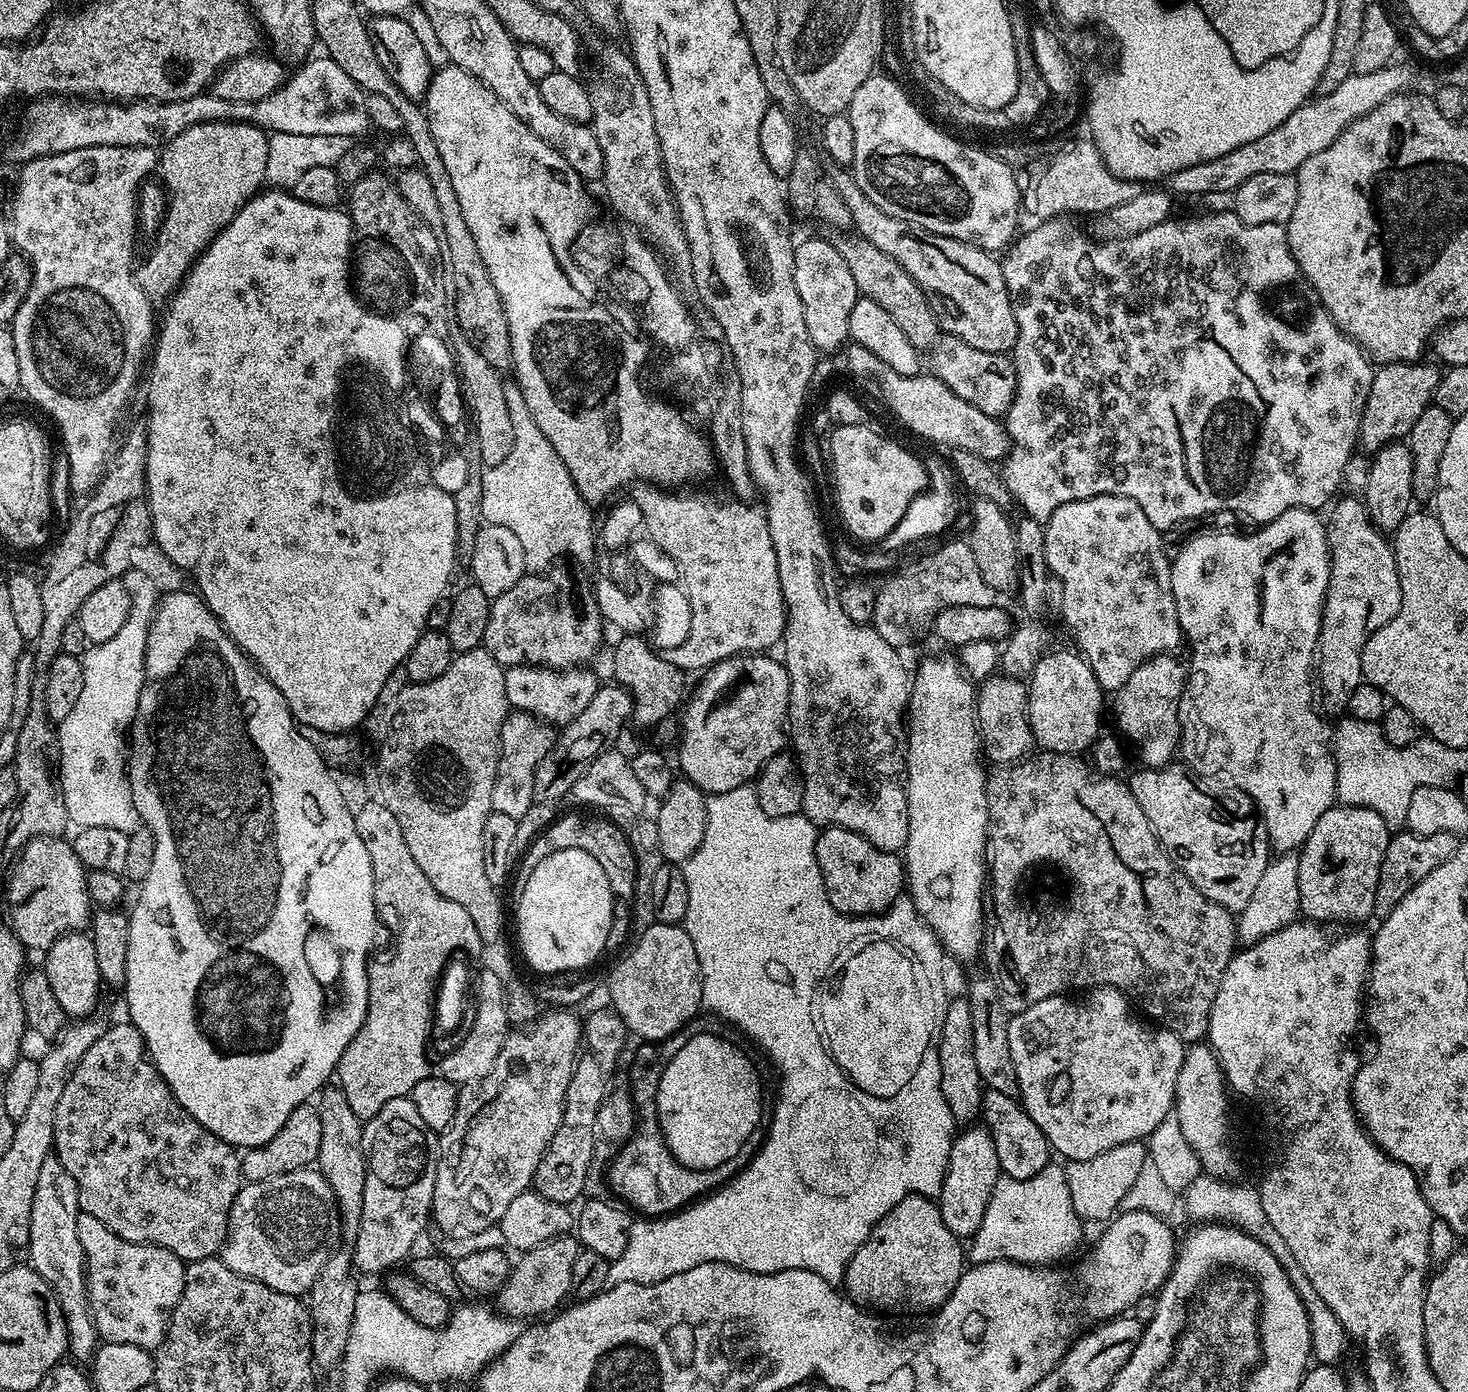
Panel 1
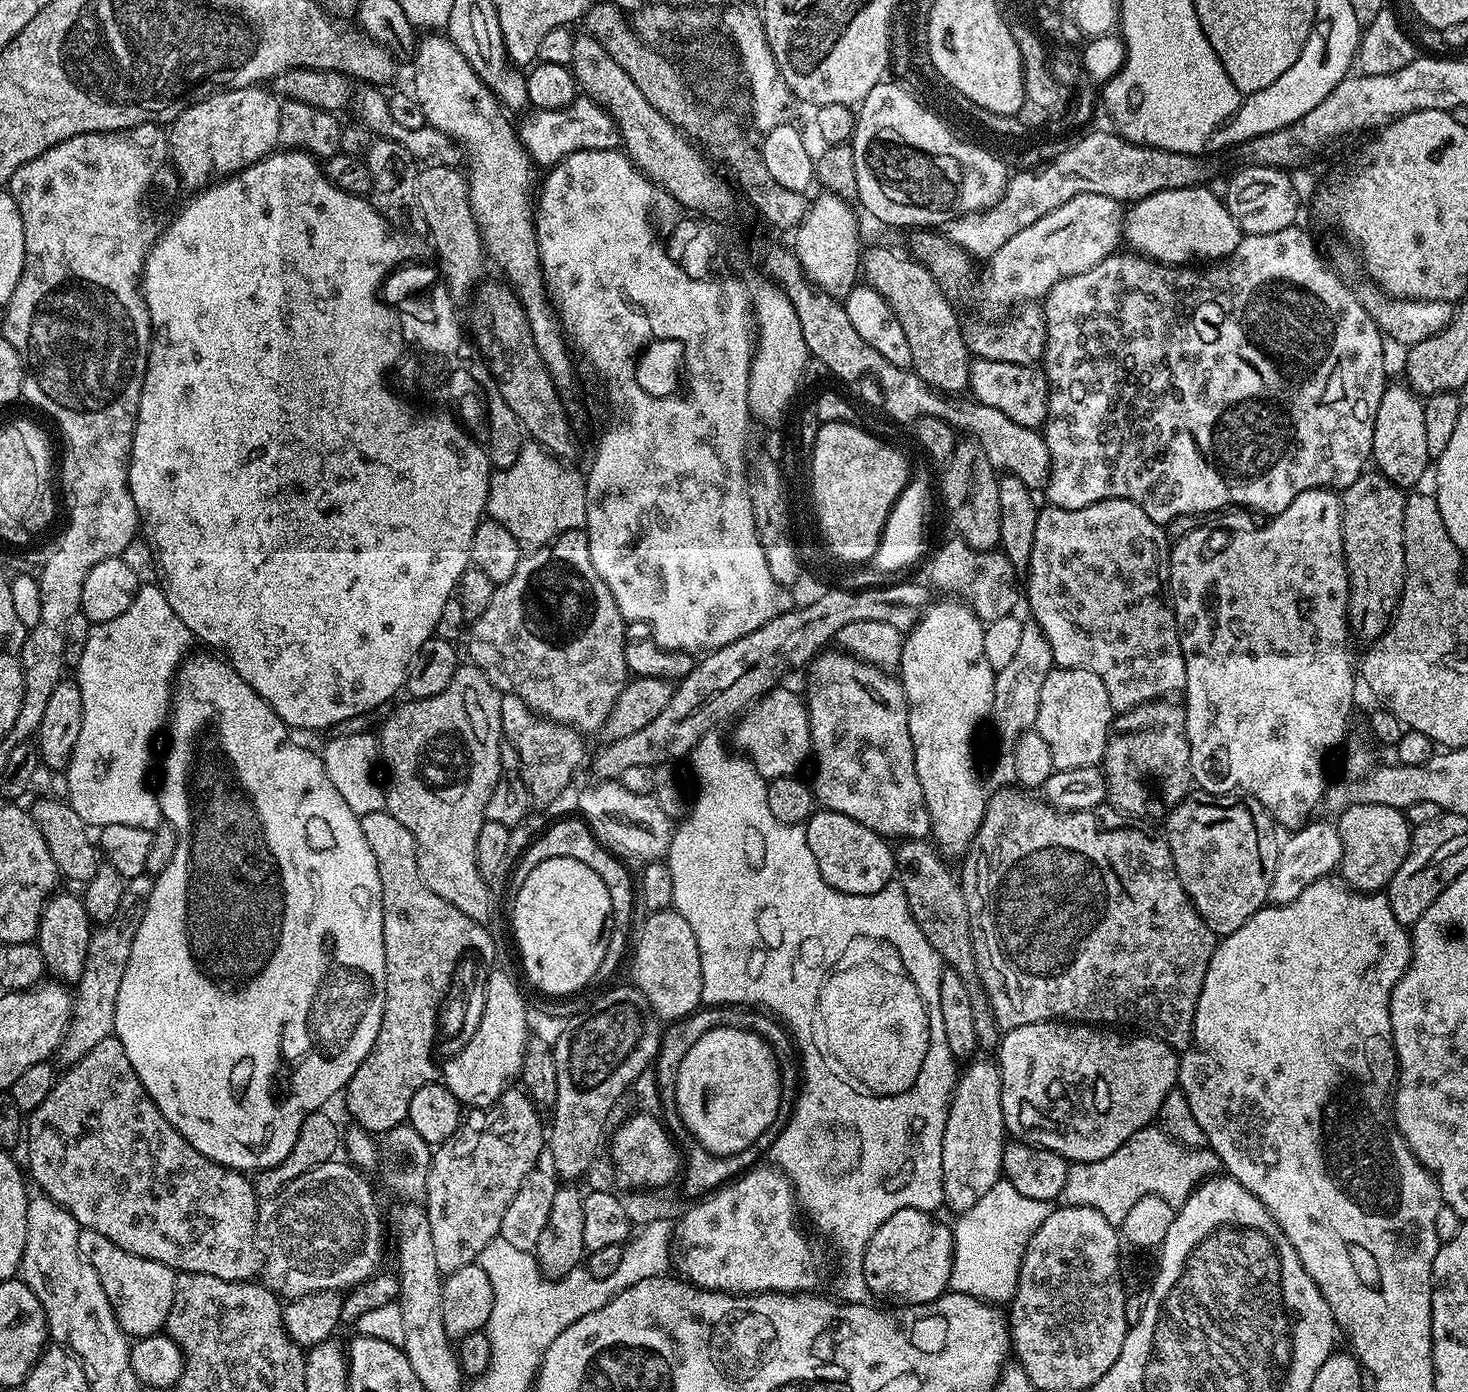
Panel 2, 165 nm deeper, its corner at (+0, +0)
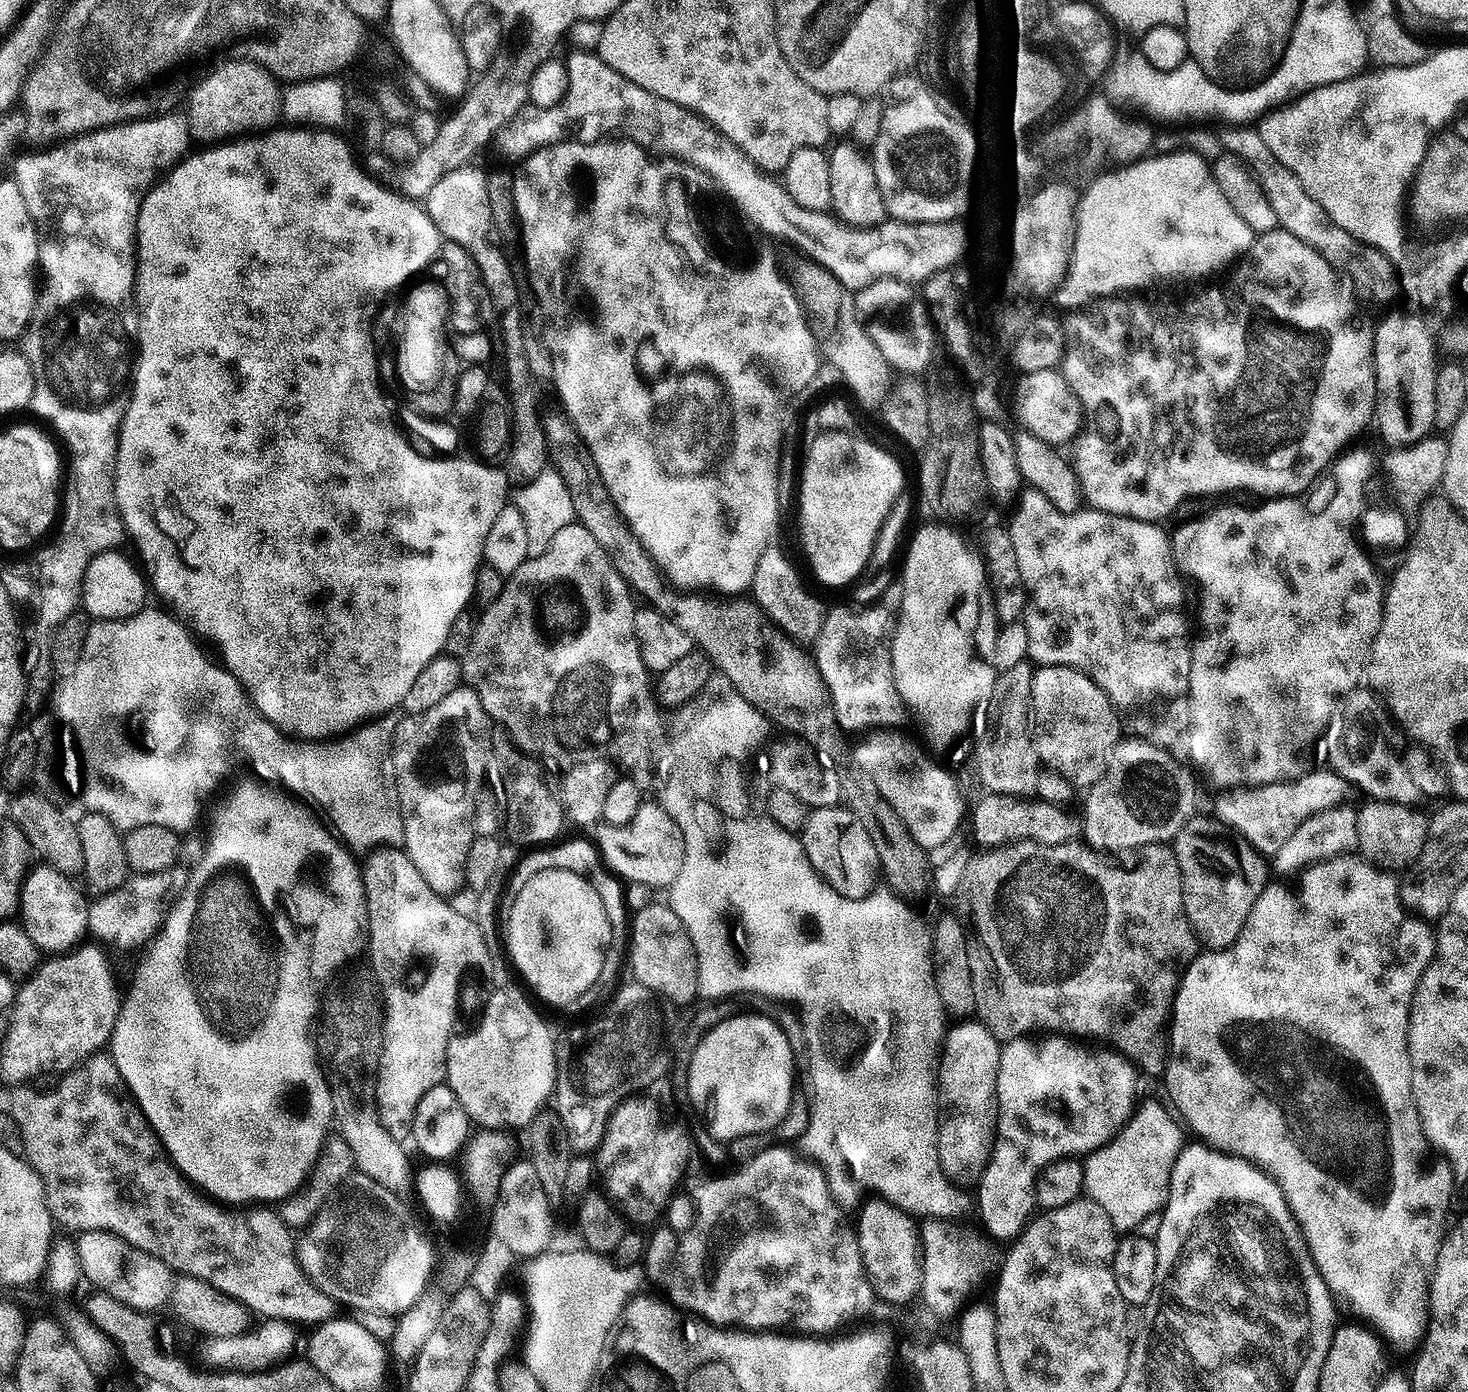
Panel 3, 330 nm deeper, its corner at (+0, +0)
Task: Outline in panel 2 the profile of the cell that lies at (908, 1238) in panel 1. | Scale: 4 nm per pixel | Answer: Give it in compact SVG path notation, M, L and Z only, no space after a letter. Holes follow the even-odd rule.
M898 1210L870 1238L864 1255L864 1277L873 1297L892 1306L929 1304L949 1291L948 1279L952 1269L952 1230L939 1224L930 1212Z

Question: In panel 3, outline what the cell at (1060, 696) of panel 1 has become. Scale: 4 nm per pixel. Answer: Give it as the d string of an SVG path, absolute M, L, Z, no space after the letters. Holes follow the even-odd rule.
M1046 664L1035 669L1033 676L1033 713L1038 717L1039 723L1044 723L1044 728L1048 731L1048 740L1052 743L1052 756L1056 759L1055 767L1060 771L1064 777L1068 779L1069 784L1075 786L1077 789L1087 790L1092 785L1098 782L1098 778L1104 776L1106 770L1106 762L1110 758L1110 754L1114 750L1114 746L1122 738L1122 721L1121 717L1116 711L1116 705L1113 704L1112 699L1100 689L1098 685L1091 680L1087 672L1079 668L1067 668L1066 666L1058 666L1057 664Z

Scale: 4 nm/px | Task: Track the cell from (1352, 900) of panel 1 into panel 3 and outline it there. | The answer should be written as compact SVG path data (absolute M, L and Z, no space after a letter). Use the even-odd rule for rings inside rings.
M1369 799L1368 804L1359 805L1356 813L1358 830L1358 852L1363 859L1385 870L1407 870L1422 854L1422 846L1428 837L1429 817L1416 812L1415 807L1406 804L1395 804L1385 800Z

